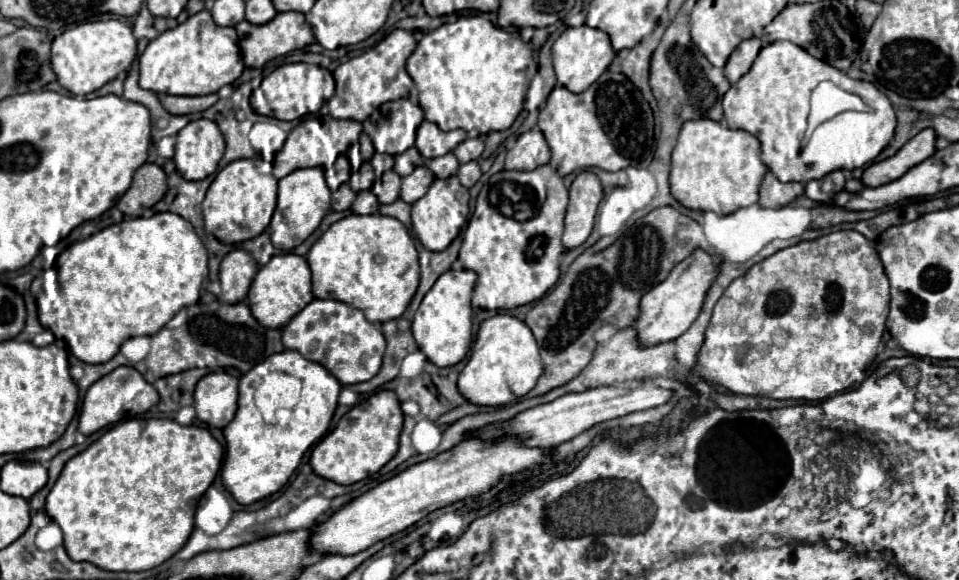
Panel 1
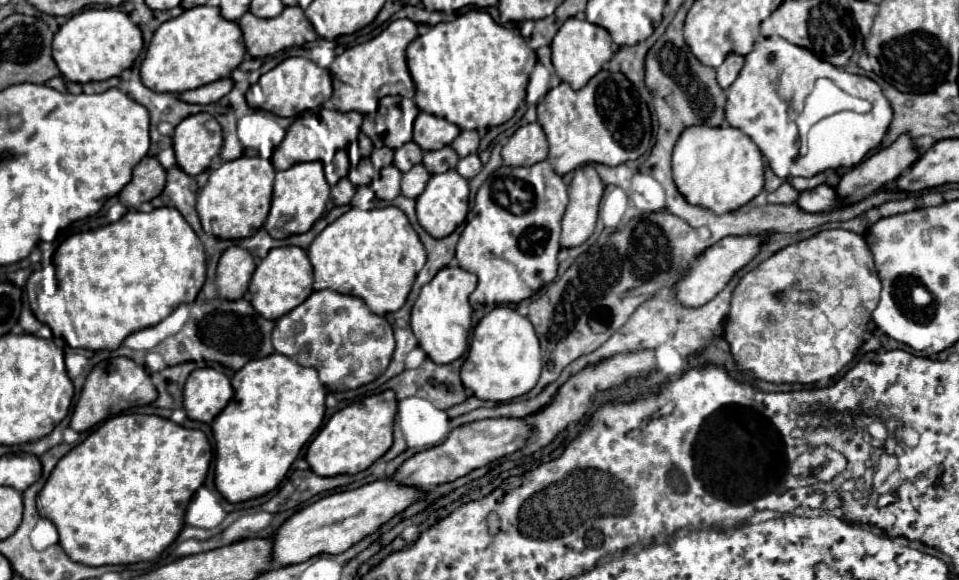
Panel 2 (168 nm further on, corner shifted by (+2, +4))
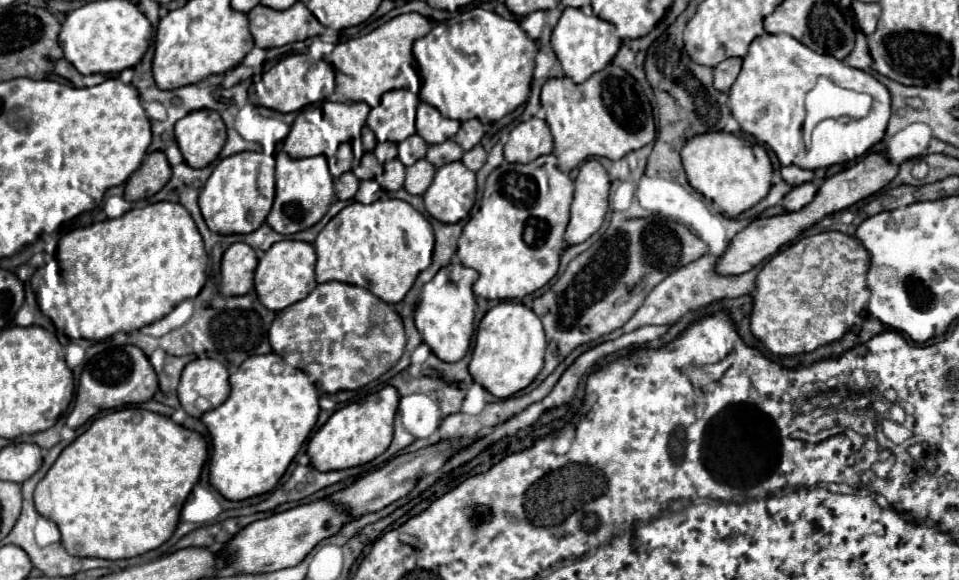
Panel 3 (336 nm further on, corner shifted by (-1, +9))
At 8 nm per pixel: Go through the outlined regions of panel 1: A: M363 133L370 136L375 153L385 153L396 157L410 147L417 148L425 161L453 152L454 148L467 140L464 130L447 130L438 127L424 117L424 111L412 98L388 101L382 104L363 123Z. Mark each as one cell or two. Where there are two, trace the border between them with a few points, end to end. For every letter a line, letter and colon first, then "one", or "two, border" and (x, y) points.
A: two, border (424, 118), (415, 129), (415, 146)

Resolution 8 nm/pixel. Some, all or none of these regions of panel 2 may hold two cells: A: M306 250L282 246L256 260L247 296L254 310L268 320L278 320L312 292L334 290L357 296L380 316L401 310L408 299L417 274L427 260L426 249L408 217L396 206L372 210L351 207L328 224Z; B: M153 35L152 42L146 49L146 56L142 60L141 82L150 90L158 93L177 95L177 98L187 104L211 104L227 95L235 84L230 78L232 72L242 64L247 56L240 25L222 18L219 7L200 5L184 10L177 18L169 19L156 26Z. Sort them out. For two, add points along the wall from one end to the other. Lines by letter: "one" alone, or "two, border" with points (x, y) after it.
A: two, border (307, 251), (307, 258), (312, 268), (311, 286), (315, 290)
B: two, border (229, 77), (216, 79), (200, 87), (182, 91), (177, 95)

